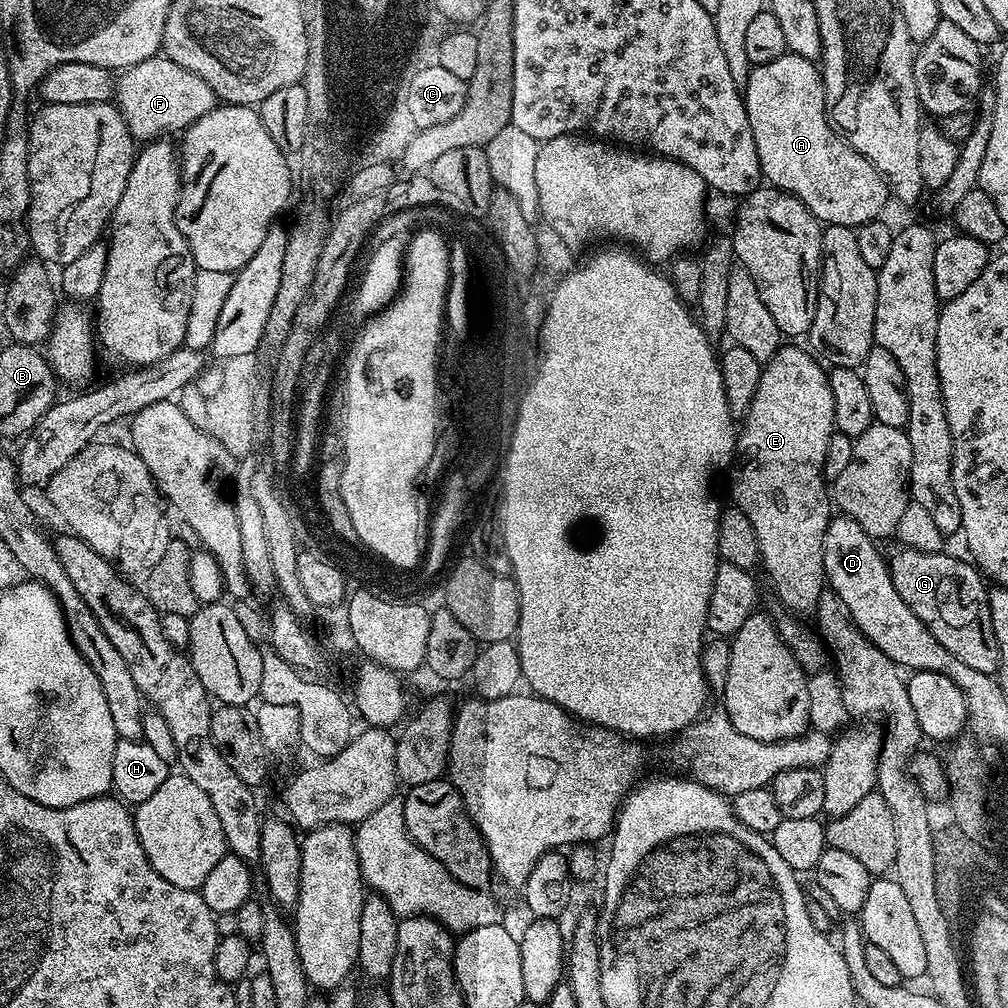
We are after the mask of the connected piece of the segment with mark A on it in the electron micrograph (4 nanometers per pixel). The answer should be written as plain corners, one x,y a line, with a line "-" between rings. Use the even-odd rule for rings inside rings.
785,54
782,58
774,58
774,62
757,64
742,87
742,95
754,134
754,146
758,150
760,170
771,187
798,198
825,225
857,229
883,213
880,211
884,203
890,200
888,186
879,170
855,152
832,127
824,106
824,83
820,81
819,67
813,61

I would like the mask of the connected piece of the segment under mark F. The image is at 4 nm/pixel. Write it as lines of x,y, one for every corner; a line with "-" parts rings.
163,54
146,58
134,66
123,69
114,80
114,103
126,122
130,134
137,141
151,142
163,137
164,132
183,133
191,124
198,122
218,106
218,97
208,81
190,74
176,60

